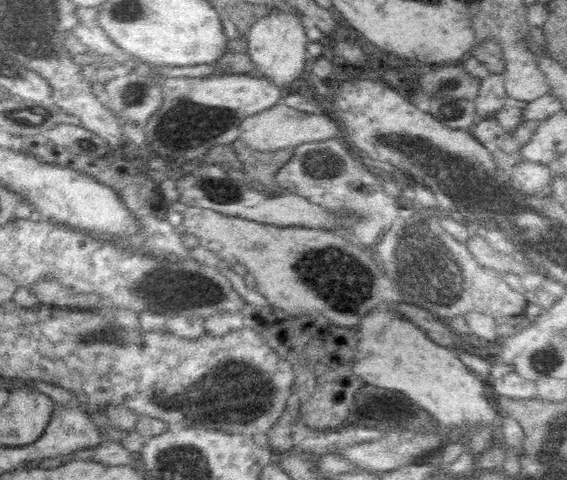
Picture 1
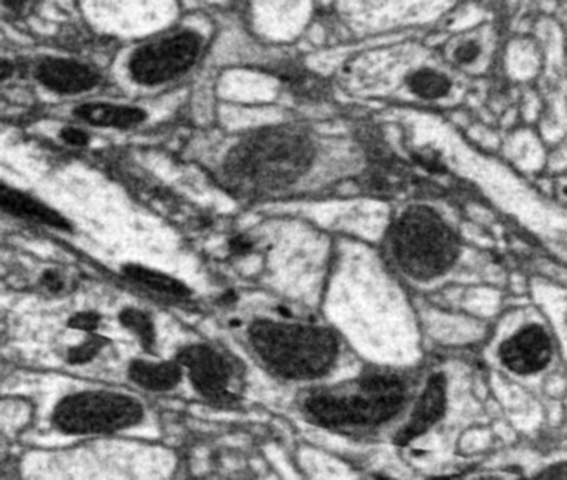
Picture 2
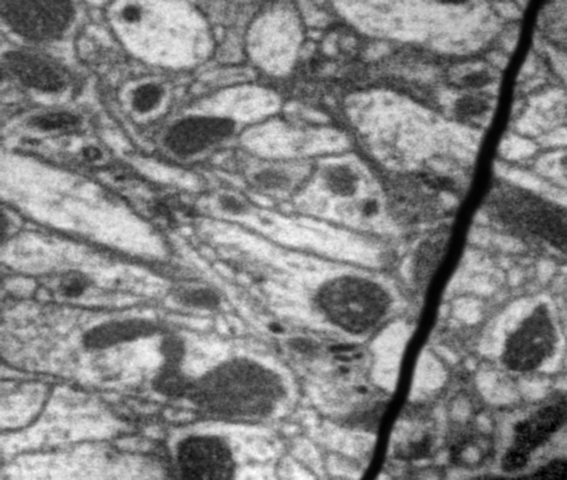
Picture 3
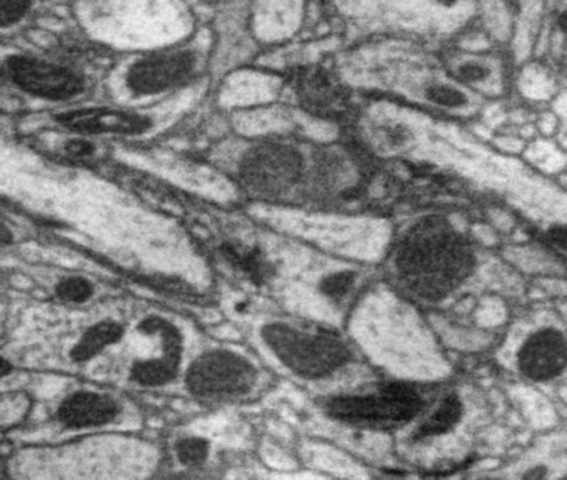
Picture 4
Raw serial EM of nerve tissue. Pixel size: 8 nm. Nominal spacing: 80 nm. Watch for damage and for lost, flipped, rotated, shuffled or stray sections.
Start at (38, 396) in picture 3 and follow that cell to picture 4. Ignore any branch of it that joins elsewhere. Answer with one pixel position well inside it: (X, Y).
(10, 409)

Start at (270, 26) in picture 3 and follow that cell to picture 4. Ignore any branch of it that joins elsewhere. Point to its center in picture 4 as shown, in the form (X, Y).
(278, 6)

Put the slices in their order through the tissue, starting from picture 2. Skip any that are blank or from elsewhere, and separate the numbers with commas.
2, 4, 3, 1

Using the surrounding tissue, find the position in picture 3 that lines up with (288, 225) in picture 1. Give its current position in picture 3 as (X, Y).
(300, 249)

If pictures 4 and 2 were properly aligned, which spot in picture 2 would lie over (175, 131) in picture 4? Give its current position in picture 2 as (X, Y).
(164, 128)

